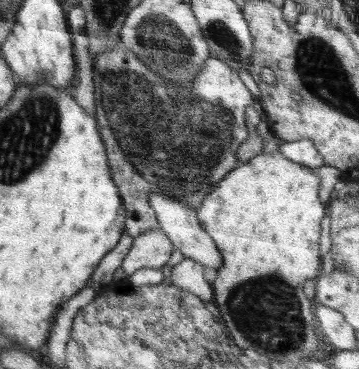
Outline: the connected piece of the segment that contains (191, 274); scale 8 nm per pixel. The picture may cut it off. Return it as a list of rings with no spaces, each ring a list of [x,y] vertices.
[[[184,258],[172,267],[171,281],[177,287],[188,289],[204,302],[213,300],[212,284],[203,276],[204,265],[191,258]]]

